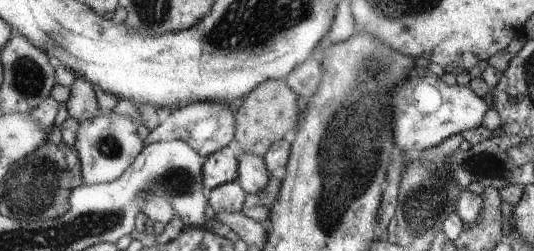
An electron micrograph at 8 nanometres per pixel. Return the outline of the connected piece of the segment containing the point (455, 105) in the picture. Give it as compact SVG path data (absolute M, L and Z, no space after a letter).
M432 73L423 78L411 76L404 84L393 89L390 103L397 146L399 151L405 150L408 155L435 147L463 130L482 127L483 116L489 110L489 104L483 98L475 96L469 84L461 86L456 83L449 86Z

